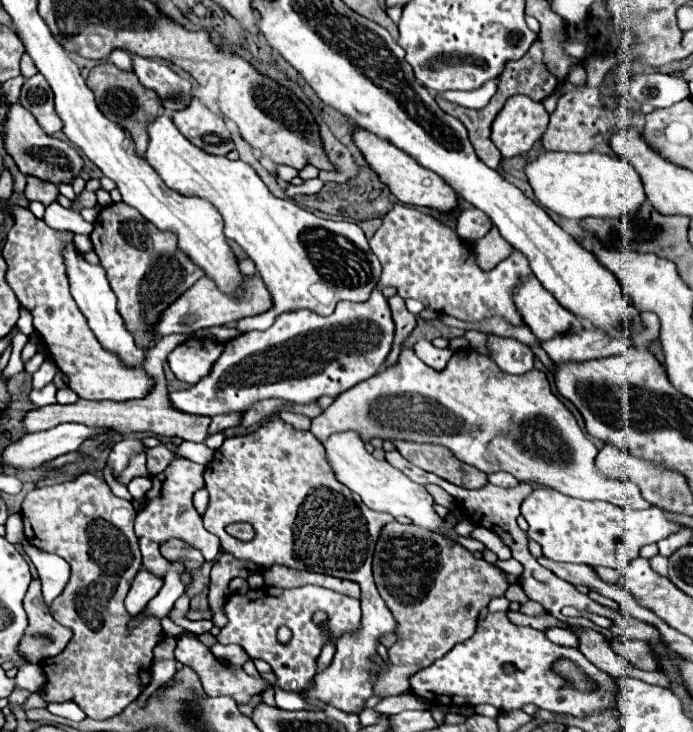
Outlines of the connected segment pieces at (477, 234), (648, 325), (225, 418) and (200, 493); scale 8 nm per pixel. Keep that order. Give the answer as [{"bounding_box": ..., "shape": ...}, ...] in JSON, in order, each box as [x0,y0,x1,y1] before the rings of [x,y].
[{"bounding_box":[456,207,492,242],"shape":[[[472,207],[458,214],[456,231],[458,236],[464,236],[466,242],[474,242],[485,236],[492,225],[490,218],[482,210]]]},{"bounding_box":[634,312,660,346],"shape":[[[644,312],[642,320],[644,320],[645,328],[640,336],[634,338],[634,346],[648,346],[650,342],[653,342],[659,336],[660,320],[658,320],[658,316],[654,312]]]},{"bounding_box":[208,414,240,434],"shape":[[[220,414],[220,416],[212,418],[212,424],[210,424],[208,432],[210,434],[222,432],[222,430],[226,430],[230,426],[238,426],[238,424],[240,424],[240,414]]]},{"bounding_box":[193,486,209,516],"shape":[[[204,486],[198,490],[193,496],[193,504],[200,516],[203,516],[209,501],[207,488]]]}]

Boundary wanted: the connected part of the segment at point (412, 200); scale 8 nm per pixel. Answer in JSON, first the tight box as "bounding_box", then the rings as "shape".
{"bounding_box":[354,128,456,212],"shape":[[[356,128],[354,130],[354,142],[362,150],[370,168],[384,180],[384,184],[392,190],[392,194],[400,202],[414,204],[414,206],[428,206],[428,208],[434,208],[438,212],[450,212],[456,206],[456,192],[438,174],[420,166],[410,154],[402,152],[400,148],[396,148],[388,140],[382,140],[368,130]]]}

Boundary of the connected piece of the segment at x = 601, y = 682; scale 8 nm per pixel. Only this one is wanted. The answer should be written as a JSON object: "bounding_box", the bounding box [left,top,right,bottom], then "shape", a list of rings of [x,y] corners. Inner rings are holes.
{"bounding_box":[410,612,616,716],"shape":[[[504,612],[488,614],[484,622],[478,622],[476,634],[472,638],[468,638],[462,644],[456,644],[456,648],[452,648],[444,658],[436,660],[428,668],[424,668],[418,674],[414,674],[410,678],[410,688],[412,688],[412,692],[416,696],[428,700],[434,706],[438,706],[438,704],[442,704],[442,706],[462,706],[462,704],[478,706],[478,704],[488,702],[488,704],[494,704],[498,710],[506,710],[508,712],[508,710],[520,710],[524,704],[536,704],[538,708],[544,708],[544,710],[550,710],[550,712],[560,712],[560,714],[570,714],[570,716],[592,716],[592,714],[604,712],[608,708],[616,710],[616,676],[610,676],[608,672],[604,672],[598,666],[594,666],[592,662],[588,662],[588,658],[578,648],[566,648],[566,646],[554,644],[540,630],[512,624],[506,618]],[[560,656],[578,662],[580,668],[584,672],[588,672],[588,676],[594,678],[594,682],[600,686],[600,690],[582,694],[582,692],[576,692],[574,688],[570,688],[558,674],[552,672],[552,664]],[[504,662],[512,662],[518,668],[518,672],[506,674],[502,670]]]}

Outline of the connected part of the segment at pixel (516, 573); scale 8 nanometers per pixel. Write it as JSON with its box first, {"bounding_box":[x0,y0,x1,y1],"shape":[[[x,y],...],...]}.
{"bounding_box":[498,560,520,580],"shape":[[[498,560],[498,568],[502,568],[504,572],[512,574],[516,580],[520,578],[520,562],[518,560]]]}

